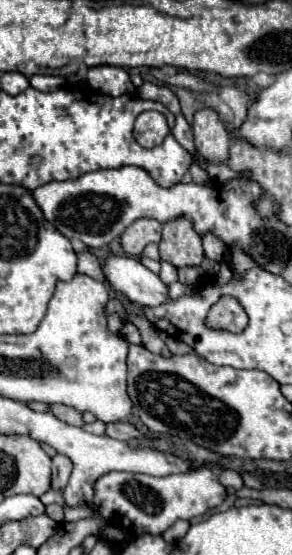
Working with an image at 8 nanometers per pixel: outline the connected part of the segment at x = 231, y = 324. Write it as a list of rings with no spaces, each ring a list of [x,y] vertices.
[[[222,297],[208,313],[208,325],[216,329],[228,329],[228,331],[240,331],[248,325],[248,315],[244,309],[232,299]]]

